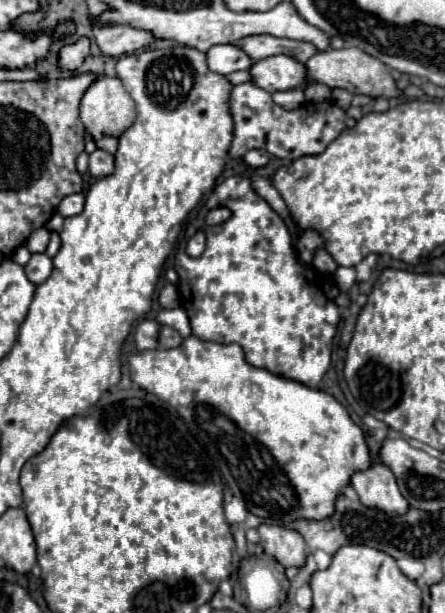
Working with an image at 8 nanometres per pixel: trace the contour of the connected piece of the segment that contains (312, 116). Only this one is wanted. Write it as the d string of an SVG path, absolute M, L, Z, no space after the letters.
M254 83L234 85L230 91L230 115L234 119L234 139L230 143L230 157L238 159L250 149L264 149L278 159L300 159L304 155L320 155L330 141L334 141L342 131L354 129L356 121L346 115L342 107L334 101L304 103L294 111L286 111L274 103L272 95Z

